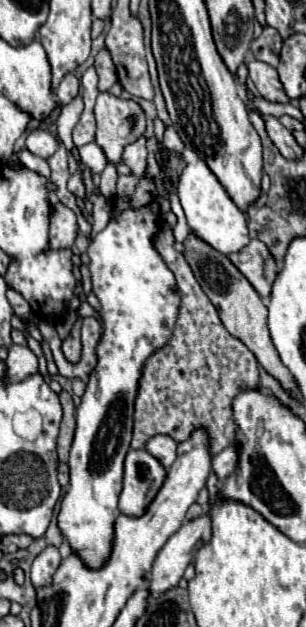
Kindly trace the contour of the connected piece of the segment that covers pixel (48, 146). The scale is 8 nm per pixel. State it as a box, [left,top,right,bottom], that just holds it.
[25,128,57,158]

